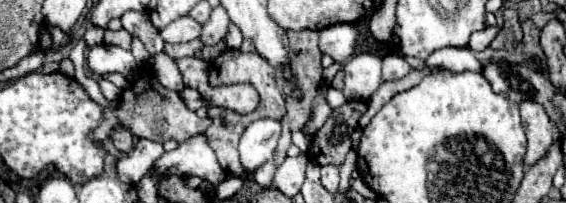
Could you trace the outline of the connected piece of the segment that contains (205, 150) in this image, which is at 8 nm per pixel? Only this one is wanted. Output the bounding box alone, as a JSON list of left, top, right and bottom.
[154,133,226,185]

